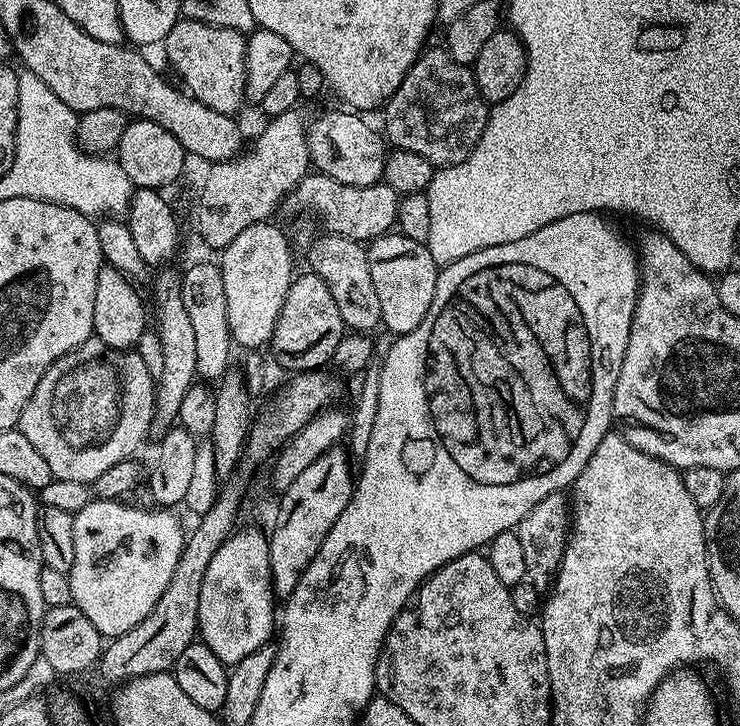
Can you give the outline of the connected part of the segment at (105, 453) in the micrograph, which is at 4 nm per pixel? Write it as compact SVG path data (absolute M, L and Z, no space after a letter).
M95 338L91 340L87 340L86 342L82 342L82 346L78 346L74 350L70 350L65 356L62 358L58 358L52 365L46 370L46 374L42 374L42 382L38 382L37 388L34 389L34 394L30 394L30 402L26 402L26 406L22 410L22 414L20 415L20 423L18 425L18 430L24 435L24 437L30 441L30 443L34 446L34 450L38 450L38 454L42 454L42 458L46 458L46 462L50 465L50 470L52 471L53 477L57 480L69 480L70 482L82 482L83 484L91 485L94 480L98 478L100 474L105 473L106 470L110 468L110 466L115 466L122 462L123 460L129 459L133 455L135 448L139 446L140 443L143 442L144 439L149 439L150 433L152 431L152 415L154 414L154 410L156 409L156 386L154 383L154 379L152 378L149 370L146 368L144 362L142 362L142 358L139 357L139 354L135 350L125 350L122 348L111 348L110 346L106 346L106 342L102 342L101 340L97 340Z

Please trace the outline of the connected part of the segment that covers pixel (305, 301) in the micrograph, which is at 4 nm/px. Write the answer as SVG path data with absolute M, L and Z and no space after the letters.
M305 271L305 276L297 275L292 281L290 290L286 294L286 302L282 302L282 310L276 319L274 332L270 341L272 356L284 368L289 368L289 373L297 374L323 369L332 364L334 350L338 350L338 342L346 335L346 329L342 322L342 314L338 314L338 305L334 302L334 294L330 292L330 286L322 282L315 272Z

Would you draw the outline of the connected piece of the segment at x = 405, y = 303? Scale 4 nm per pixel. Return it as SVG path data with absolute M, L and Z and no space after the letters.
M398 230L387 232L367 245L370 278L378 293L378 306L382 306L381 325L389 328L392 334L404 336L413 332L426 318L430 302L434 302L434 290L440 277L438 265L430 254L427 244L414 242Z

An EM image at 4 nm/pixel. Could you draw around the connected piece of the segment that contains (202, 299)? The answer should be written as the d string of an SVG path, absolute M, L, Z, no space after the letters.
M219 263L192 264L188 269L183 269L180 293L186 306L186 314L190 318L190 326L194 329L194 347L198 357L197 377L204 382L219 382L230 371L228 359L234 351L230 318L226 318L226 289L222 283Z

